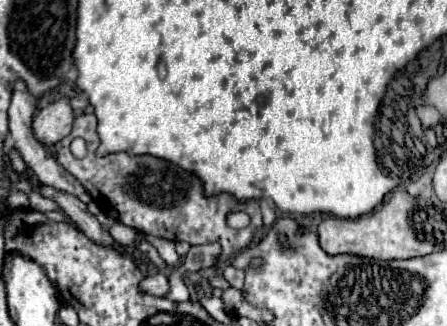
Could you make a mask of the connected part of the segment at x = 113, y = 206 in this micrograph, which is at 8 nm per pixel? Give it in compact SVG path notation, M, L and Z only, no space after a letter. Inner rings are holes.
M81 113L75 123L69 137L55 143L55 157L59 165L63 165L75 179L89 191L93 201L101 207L103 213L115 217L127 227L133 227L137 231L143 231L153 237L163 237L169 241L185 241L189 245L209 245L219 243L221 253L217 257L219 263L229 261L235 251L241 251L249 245L253 231L261 227L261 213L257 201L239 201L229 193L219 195L205 195L203 181L191 173L183 171L179 165L169 163L165 159L153 157L153 155L129 155L125 151L109 153L105 157L97 157L97 119L95 115ZM75 137L83 137L87 141L87 157L75 159L69 151L69 143ZM143 199L143 201L141 201ZM221 201L221 205L219 205ZM231 209L241 209L251 215L251 225L247 229L231 229L225 223L225 213Z

